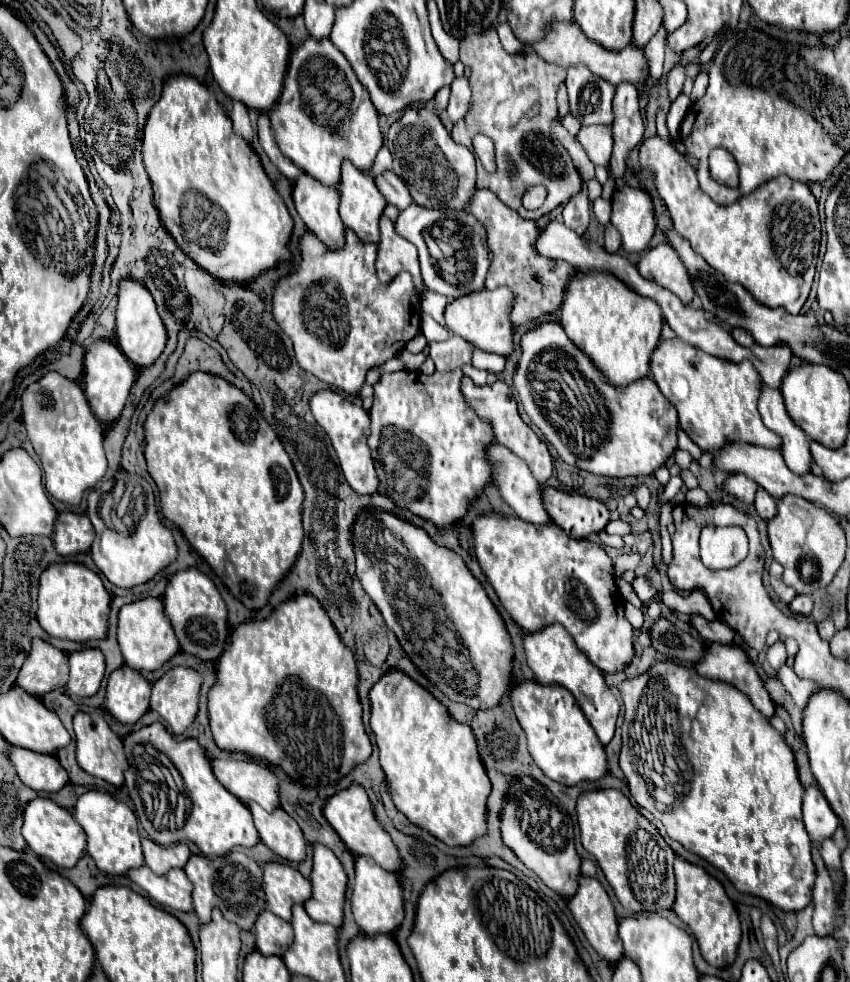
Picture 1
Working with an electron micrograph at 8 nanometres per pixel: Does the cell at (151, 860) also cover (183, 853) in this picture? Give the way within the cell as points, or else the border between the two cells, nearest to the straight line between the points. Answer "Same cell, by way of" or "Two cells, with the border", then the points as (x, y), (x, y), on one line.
Same cell, by way of (155, 862), (165, 860), (179, 863)

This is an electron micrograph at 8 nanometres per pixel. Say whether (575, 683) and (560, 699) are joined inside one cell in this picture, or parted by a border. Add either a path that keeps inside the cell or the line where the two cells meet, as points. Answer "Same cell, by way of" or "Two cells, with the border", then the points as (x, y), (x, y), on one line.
Two cells, with the border (536, 680), (544, 685), (563, 686), (563, 688), (571, 692), (599, 738)

